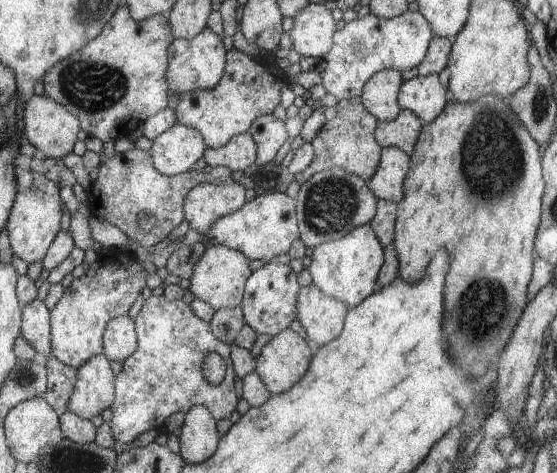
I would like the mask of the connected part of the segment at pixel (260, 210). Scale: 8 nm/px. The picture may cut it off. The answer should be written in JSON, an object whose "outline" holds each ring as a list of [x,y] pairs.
{"outline":[[[265,192],[256,196],[227,216],[217,218],[207,232],[209,244],[227,246],[246,254],[249,260],[264,260],[269,263],[275,257],[287,254],[289,248],[299,238],[297,216],[295,216],[295,200],[287,193]]]}

